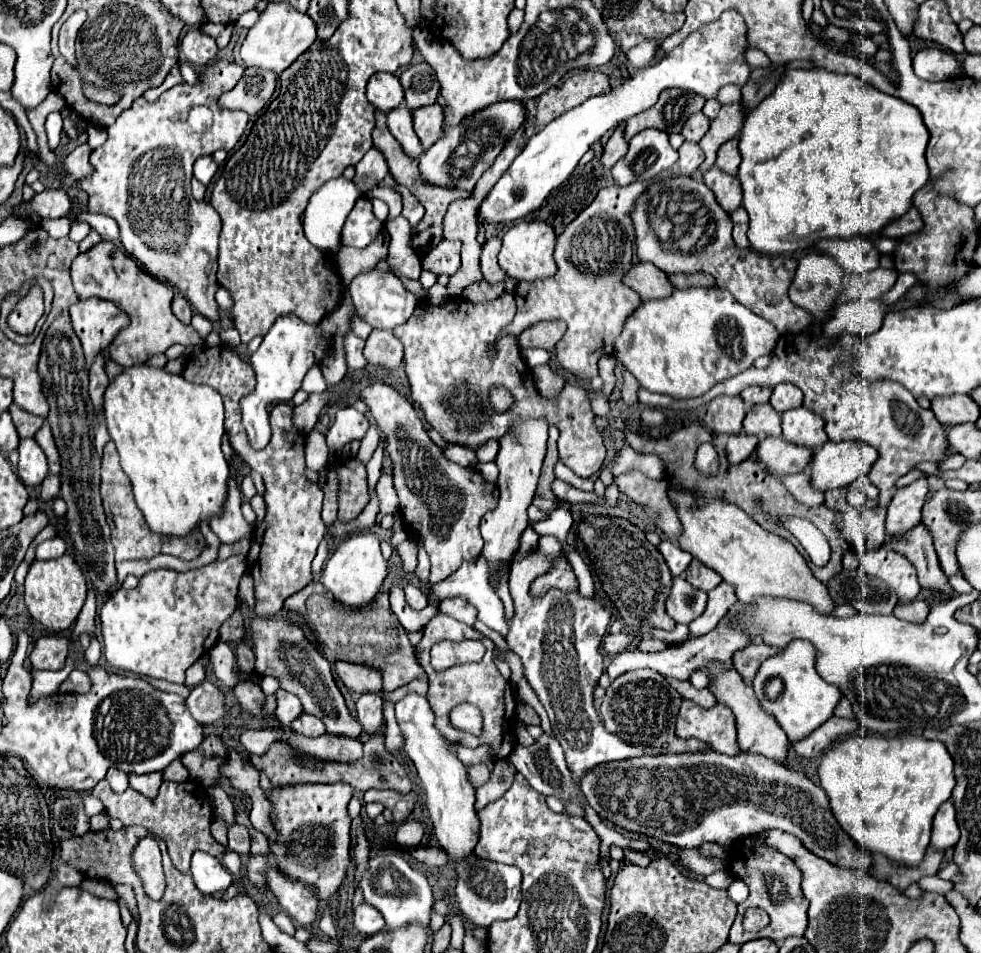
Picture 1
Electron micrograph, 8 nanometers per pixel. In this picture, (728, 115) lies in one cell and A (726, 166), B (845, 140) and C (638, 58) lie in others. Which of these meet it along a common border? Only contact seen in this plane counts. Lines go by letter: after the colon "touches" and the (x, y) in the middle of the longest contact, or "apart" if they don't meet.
A: touches (721, 145)
B: touches (742, 125)
C: apart

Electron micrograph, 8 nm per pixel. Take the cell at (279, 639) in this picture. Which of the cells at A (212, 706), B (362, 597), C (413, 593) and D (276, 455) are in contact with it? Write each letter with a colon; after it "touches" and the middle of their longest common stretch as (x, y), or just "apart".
A: apart
B: apart
C: apart
D: touches (265, 617)

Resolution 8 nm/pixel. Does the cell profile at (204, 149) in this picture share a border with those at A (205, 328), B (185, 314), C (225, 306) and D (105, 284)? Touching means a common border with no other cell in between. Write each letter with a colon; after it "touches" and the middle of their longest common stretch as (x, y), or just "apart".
A: touches (202, 316)
B: touches (188, 301)
C: touches (215, 299)
D: touches (145, 268)

